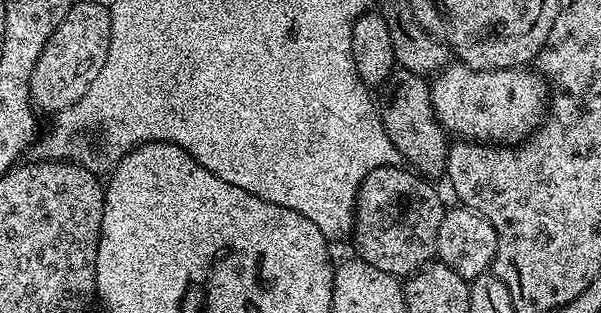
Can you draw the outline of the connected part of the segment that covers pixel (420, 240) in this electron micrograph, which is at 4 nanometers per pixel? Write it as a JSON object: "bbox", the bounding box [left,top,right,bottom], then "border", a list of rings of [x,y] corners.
{"bbox":[350,166,446,280],"border":[[[383,166],[374,168],[356,193],[356,221],[352,223],[350,237],[356,245],[355,257],[359,261],[378,268],[378,272],[392,274],[401,280],[407,279],[437,257],[438,228],[442,228],[442,216],[446,203],[440,199],[429,179],[413,172],[411,169],[399,166]]]}

